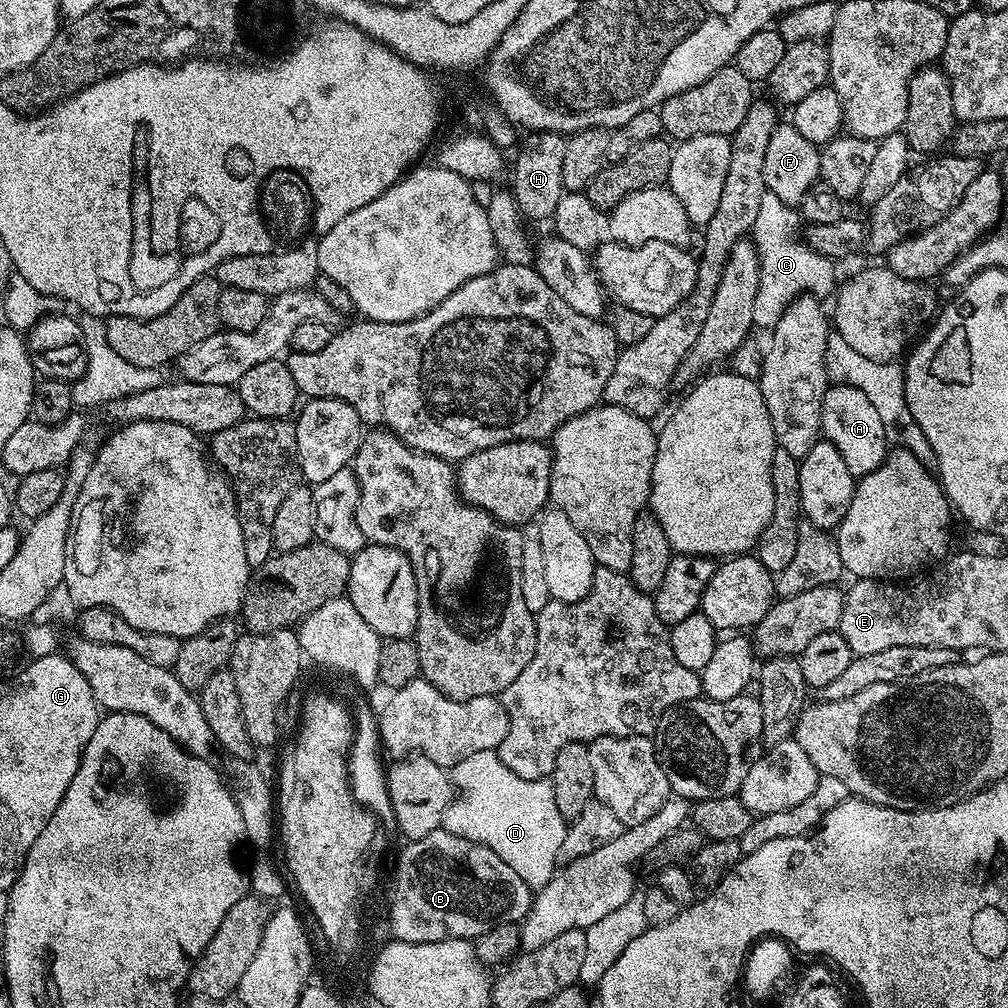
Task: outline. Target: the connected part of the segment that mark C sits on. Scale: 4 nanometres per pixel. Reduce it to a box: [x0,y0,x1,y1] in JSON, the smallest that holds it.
[750,190,838,329]

